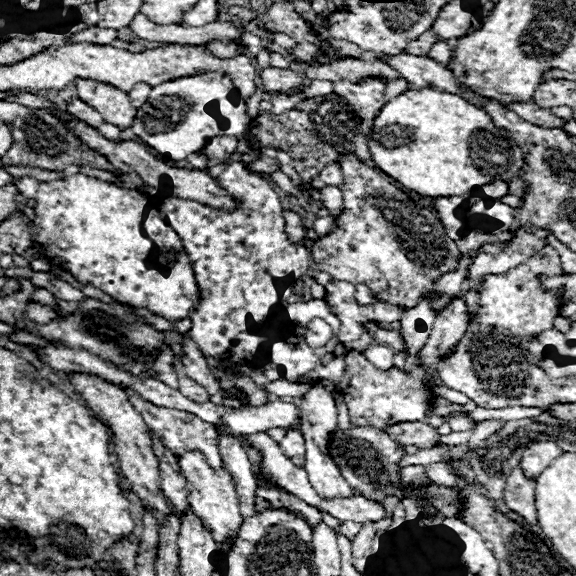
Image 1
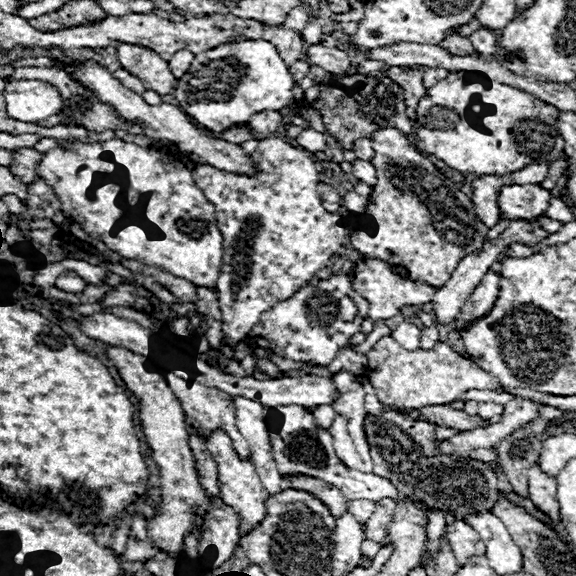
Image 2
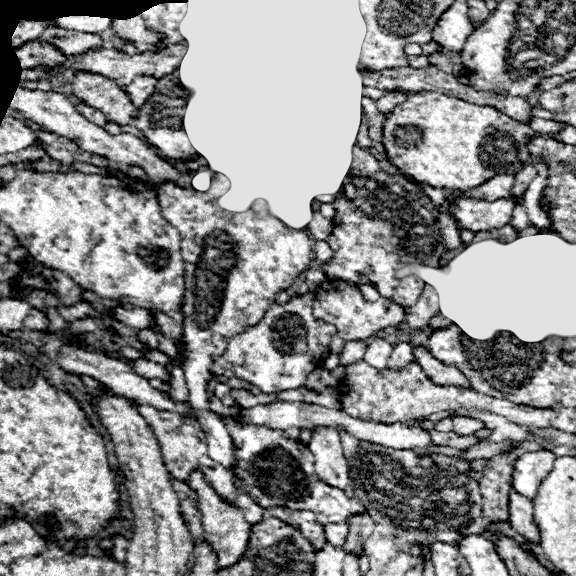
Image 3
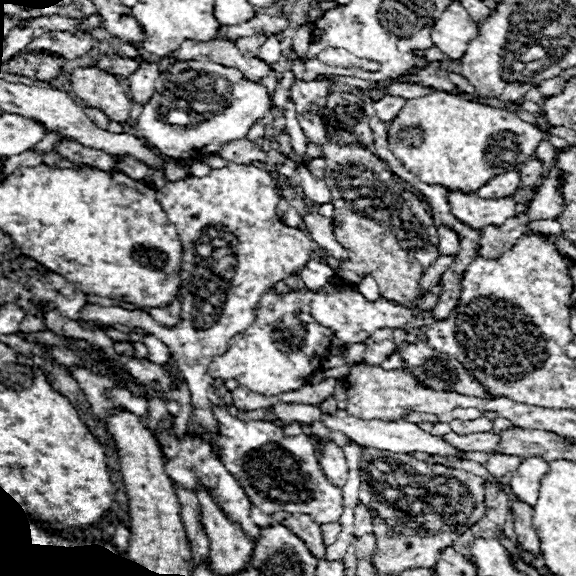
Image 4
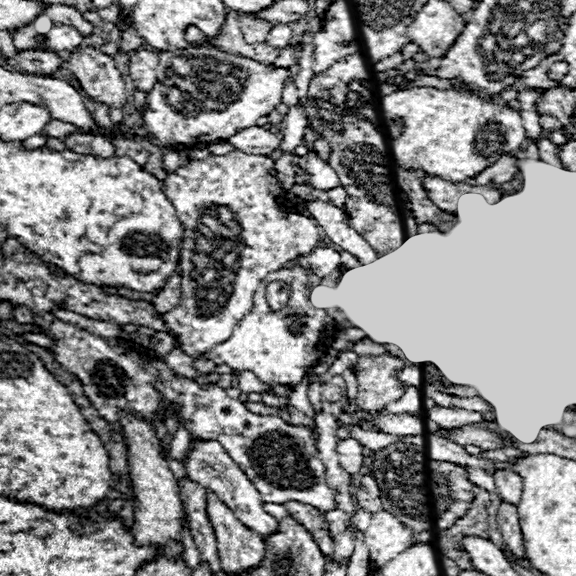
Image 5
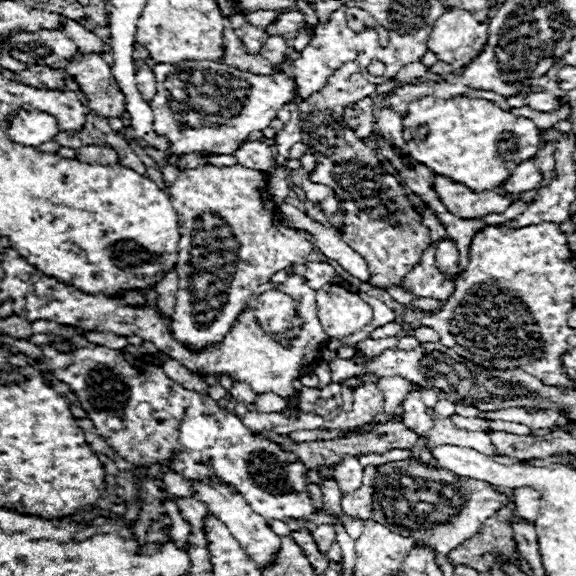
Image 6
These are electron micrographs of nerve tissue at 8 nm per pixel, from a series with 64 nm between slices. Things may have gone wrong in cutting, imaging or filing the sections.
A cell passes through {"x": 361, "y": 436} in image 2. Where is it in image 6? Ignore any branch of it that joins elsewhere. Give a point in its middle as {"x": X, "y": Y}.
{"x": 348, "y": 474}

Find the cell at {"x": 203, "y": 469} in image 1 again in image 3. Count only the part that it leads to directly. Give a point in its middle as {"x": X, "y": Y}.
{"x": 225, "y": 527}

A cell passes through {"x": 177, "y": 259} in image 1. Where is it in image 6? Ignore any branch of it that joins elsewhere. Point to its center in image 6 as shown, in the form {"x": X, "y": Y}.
{"x": 102, "y": 228}

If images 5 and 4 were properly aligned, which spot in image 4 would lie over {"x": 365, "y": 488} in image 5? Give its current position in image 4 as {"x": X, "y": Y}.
{"x": 356, "y": 502}

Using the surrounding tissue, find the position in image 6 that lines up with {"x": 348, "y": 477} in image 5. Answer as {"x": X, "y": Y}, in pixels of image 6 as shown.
{"x": 340, "y": 490}

